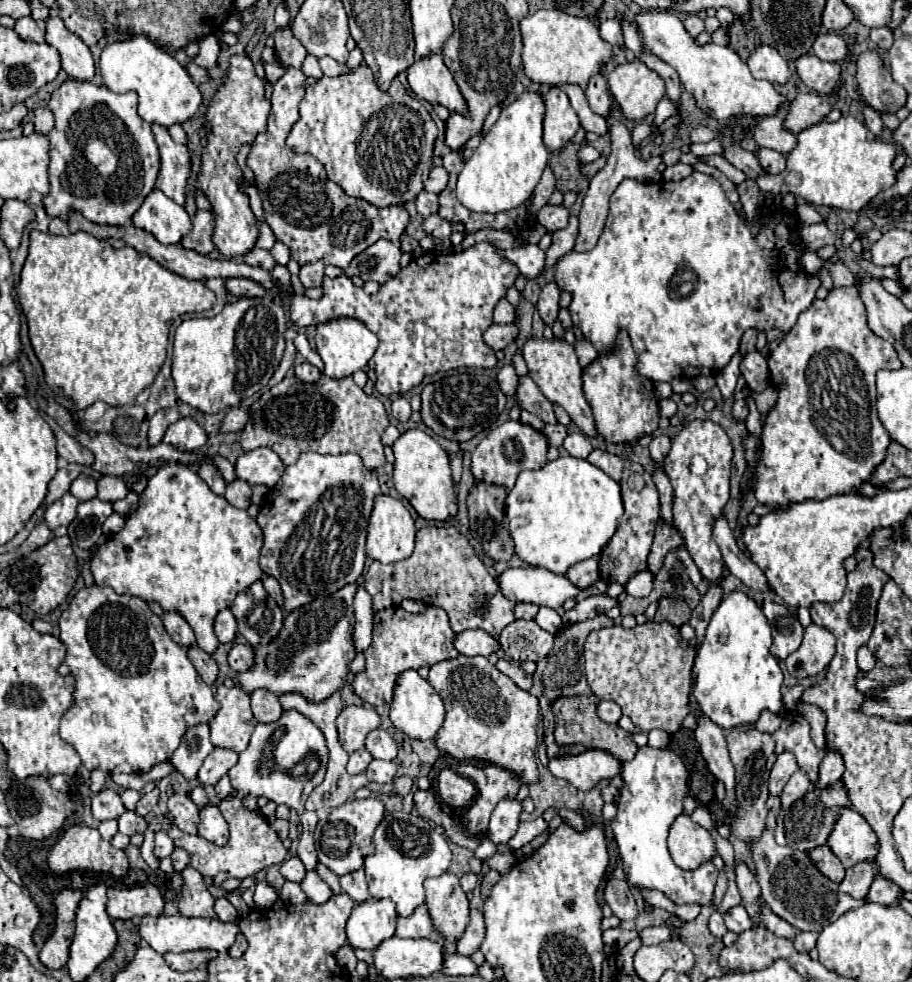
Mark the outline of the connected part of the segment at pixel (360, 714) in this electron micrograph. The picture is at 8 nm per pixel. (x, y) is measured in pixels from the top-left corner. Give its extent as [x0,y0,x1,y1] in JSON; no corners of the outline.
[337,706,381,754]

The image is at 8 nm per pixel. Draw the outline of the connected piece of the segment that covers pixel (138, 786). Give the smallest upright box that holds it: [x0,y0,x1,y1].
[109,774,145,790]

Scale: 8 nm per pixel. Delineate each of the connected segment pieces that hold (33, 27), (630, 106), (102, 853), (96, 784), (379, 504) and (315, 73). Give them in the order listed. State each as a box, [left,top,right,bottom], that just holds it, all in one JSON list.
[[15,18,45,42],[607,60,665,122],[47,824,129,876],[89,770,107,794],[367,496,415,564],[305,56,323,80]]

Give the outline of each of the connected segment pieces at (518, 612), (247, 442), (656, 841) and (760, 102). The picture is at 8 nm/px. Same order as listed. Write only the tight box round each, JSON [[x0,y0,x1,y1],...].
[[515,604,539,620],[241,334,389,470],[611,748,719,904],[635,12,787,120]]

